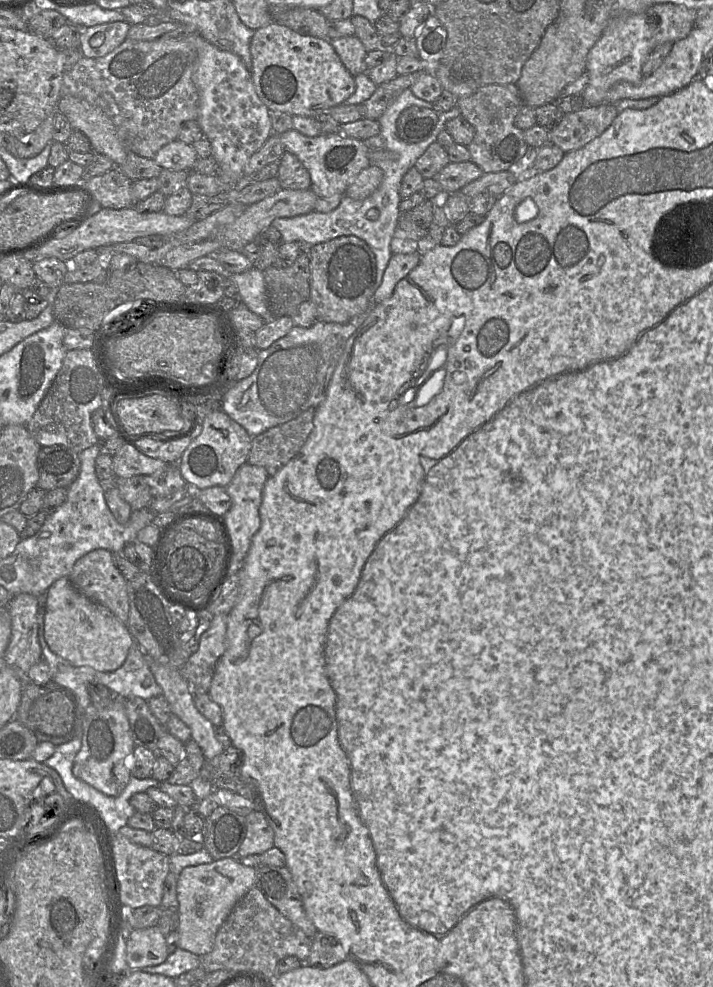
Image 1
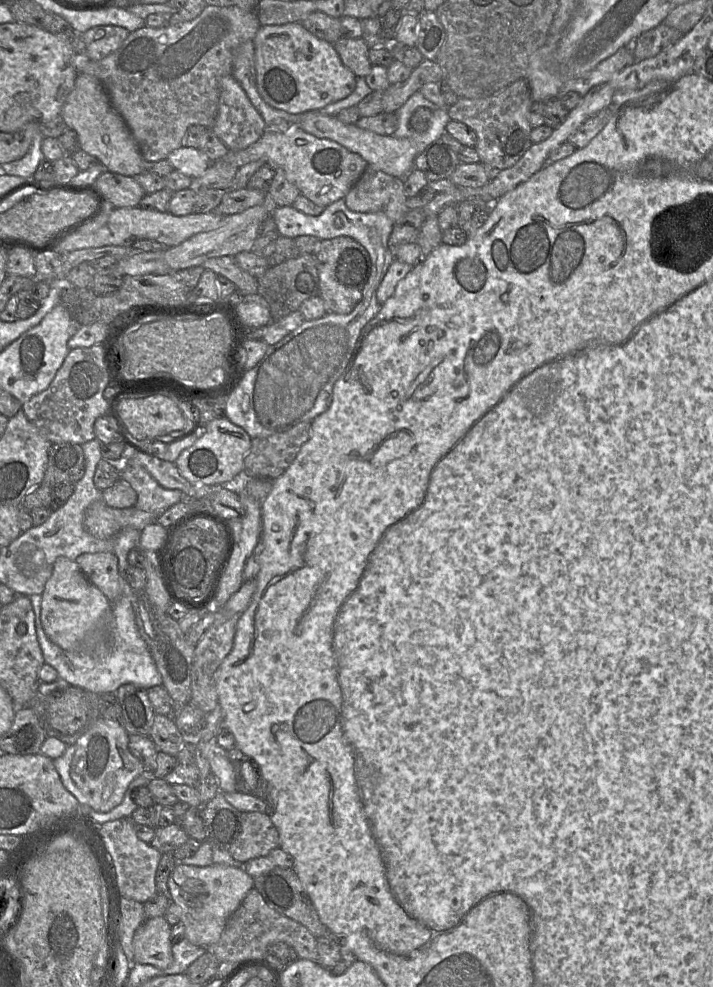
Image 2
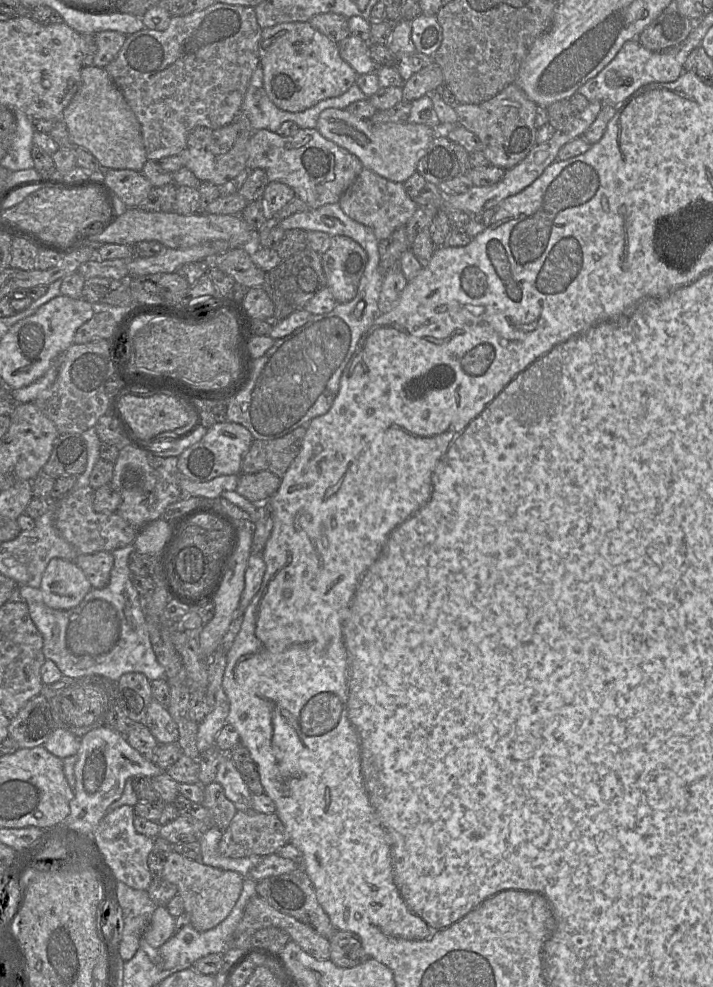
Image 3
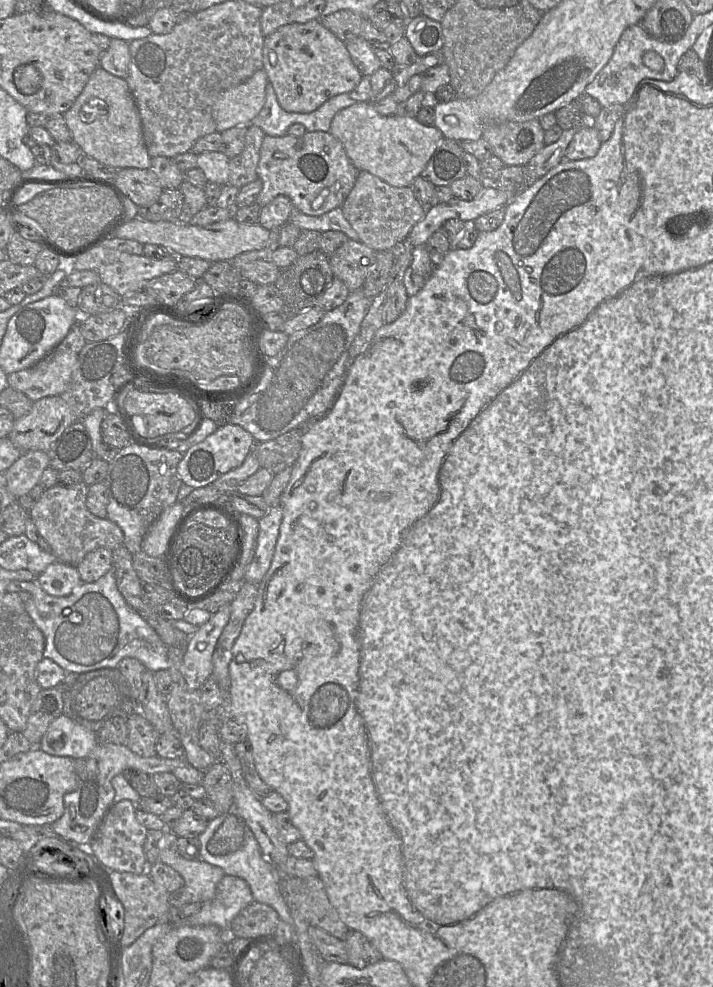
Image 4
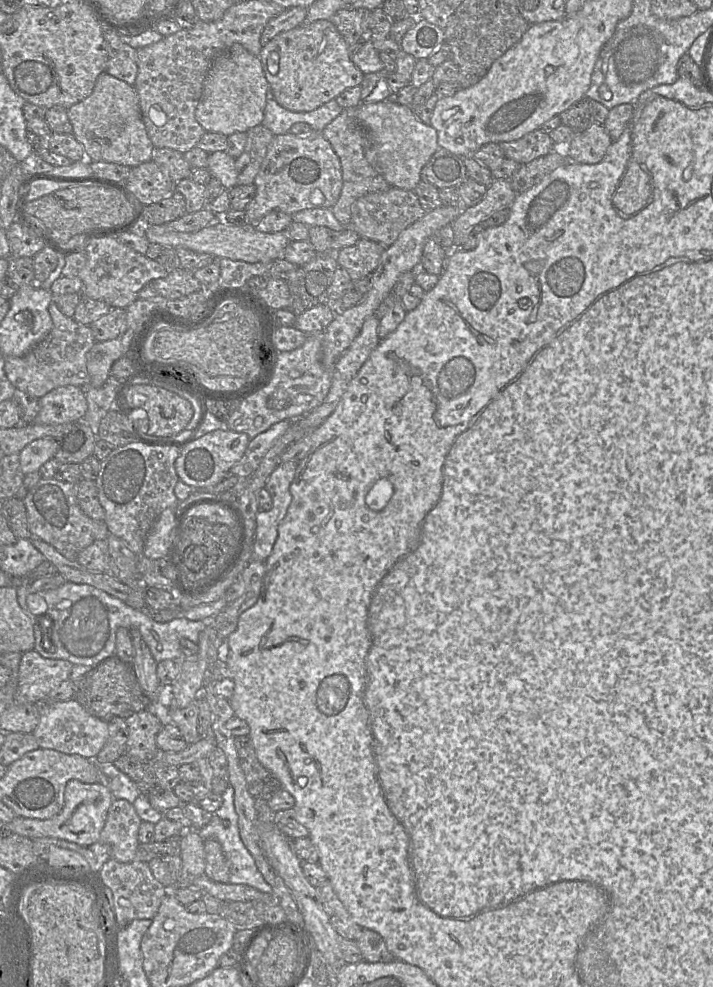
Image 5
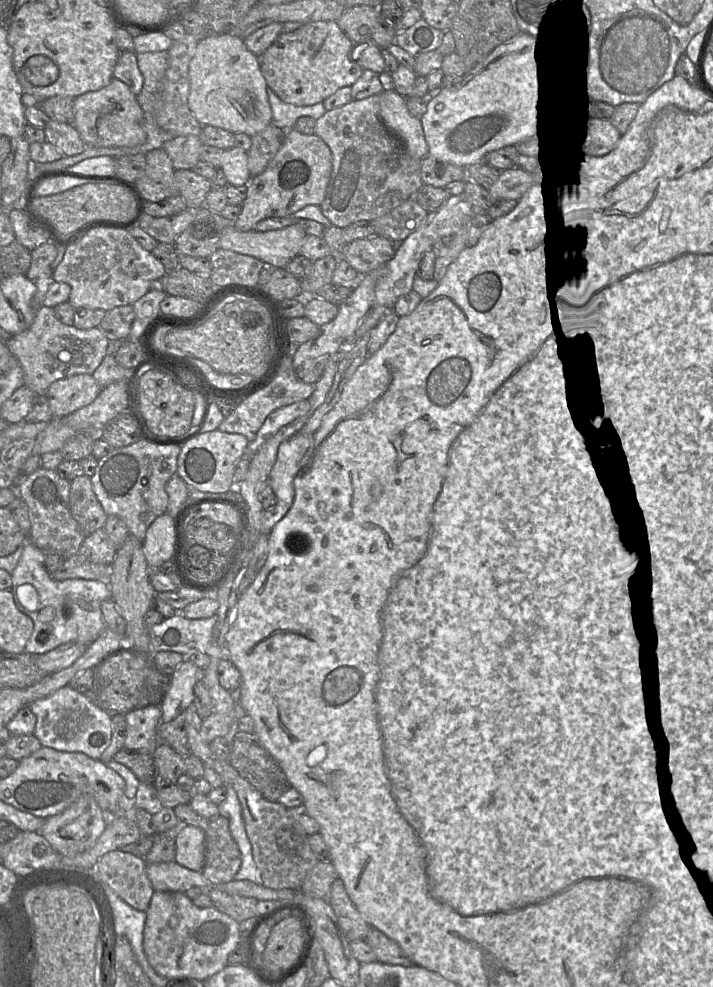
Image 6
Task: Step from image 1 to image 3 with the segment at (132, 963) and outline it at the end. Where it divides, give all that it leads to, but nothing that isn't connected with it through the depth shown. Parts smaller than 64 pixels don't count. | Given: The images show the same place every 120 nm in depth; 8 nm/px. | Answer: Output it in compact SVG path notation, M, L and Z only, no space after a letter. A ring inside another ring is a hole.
M166 906L156 907L139 947L144 949L153 963L161 963L159 948L174 935L175 922L176 918L168 912Z

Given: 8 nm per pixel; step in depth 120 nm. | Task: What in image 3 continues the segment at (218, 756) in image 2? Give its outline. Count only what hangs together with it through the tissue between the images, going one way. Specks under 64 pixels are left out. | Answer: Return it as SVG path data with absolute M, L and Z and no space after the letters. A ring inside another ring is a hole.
M226 753L221 754L215 781L221 784L226 797L235 805L237 810L254 811L251 809L252 793Z

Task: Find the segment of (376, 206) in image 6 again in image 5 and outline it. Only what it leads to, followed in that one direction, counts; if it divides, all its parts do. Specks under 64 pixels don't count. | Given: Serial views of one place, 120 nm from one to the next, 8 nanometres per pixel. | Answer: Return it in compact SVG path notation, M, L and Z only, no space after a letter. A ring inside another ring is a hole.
M343 110L321 133L339 157L342 168L341 193L331 210L342 225L349 226L351 206L357 199L370 193L386 191L391 186L368 162L366 158L367 132L352 118L352 110Z

